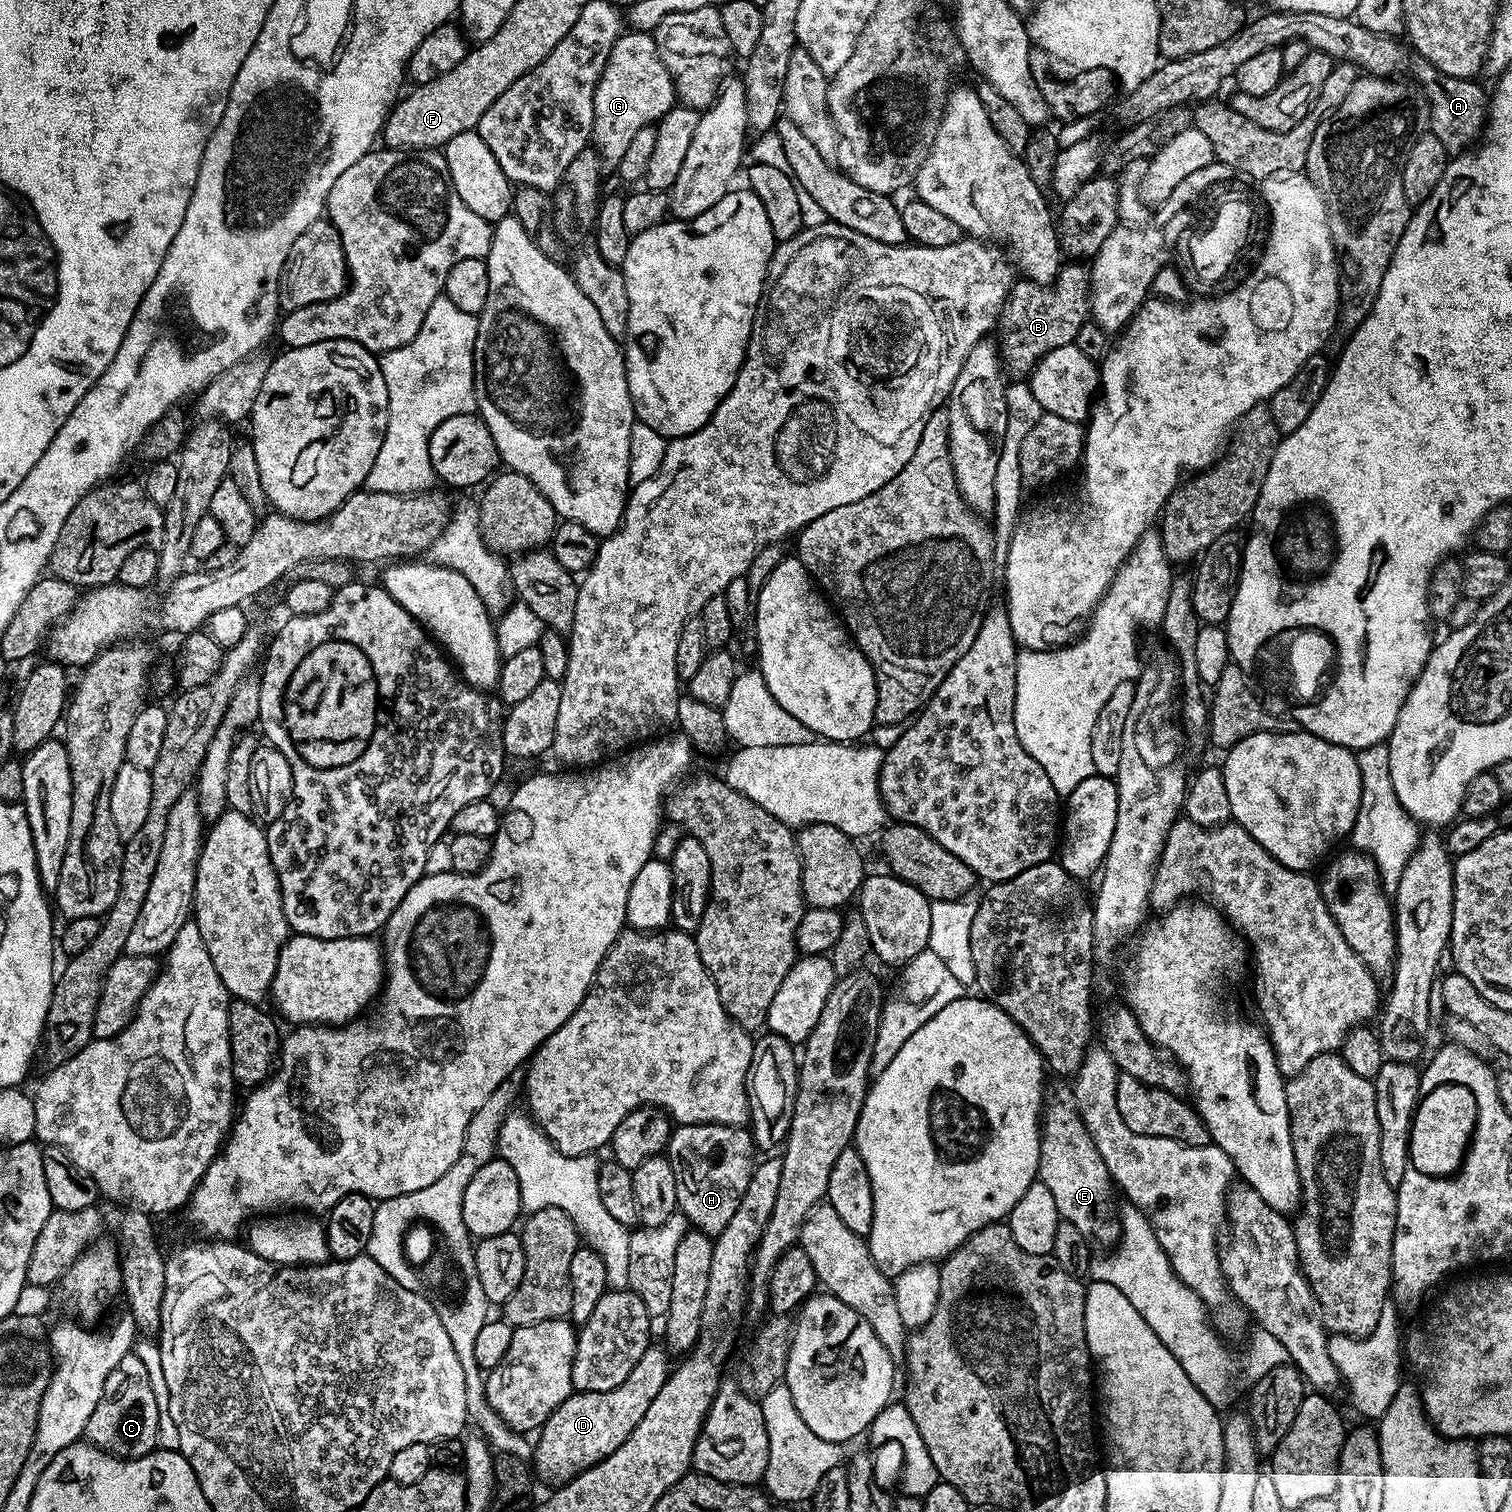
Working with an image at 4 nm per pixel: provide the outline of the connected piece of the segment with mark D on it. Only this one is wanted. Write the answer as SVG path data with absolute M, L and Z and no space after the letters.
M650 1346L645 1350L634 1370L616 1389L604 1393L573 1391L566 1402L562 1402L562 1406L550 1414L534 1440L534 1472L539 1479L541 1476L551 1486L567 1484L579 1472L593 1468L614 1454L614 1450L618 1450L618 1446L622 1446L622 1442L634 1434L634 1426L642 1422L650 1402L658 1398L658 1390L662 1390L670 1375L669 1353L660 1348Z

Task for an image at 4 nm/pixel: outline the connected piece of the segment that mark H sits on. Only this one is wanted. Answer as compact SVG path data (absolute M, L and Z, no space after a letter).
M682 1124L673 1127L666 1155L672 1162L676 1179L676 1206L695 1231L714 1238L719 1232L726 1230L734 1210L738 1210L738 1202L742 1202L742 1194L746 1194L746 1185L750 1182L754 1167L752 1152L754 1153L752 1134L744 1126L735 1128L725 1124Z

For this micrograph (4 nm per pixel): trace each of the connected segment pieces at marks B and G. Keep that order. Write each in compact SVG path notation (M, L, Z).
M1068 262L1060 269L1060 275L1051 284L1035 284L1032 280L1023 278L1017 279L1013 283L1008 297L1004 303L998 317L998 343L1002 353L1002 363L1005 373L1016 380L1031 377L1040 359L1050 350L1058 350L1058 346L1070 346L1077 343L1081 338L1080 331L1084 328L1084 323L1090 320L1090 272L1083 263Z
M625 31L614 42L610 58L594 92L594 122L591 143L605 169L616 170L629 149L634 134L642 127L655 125L677 103L676 88L658 54L655 35Z

